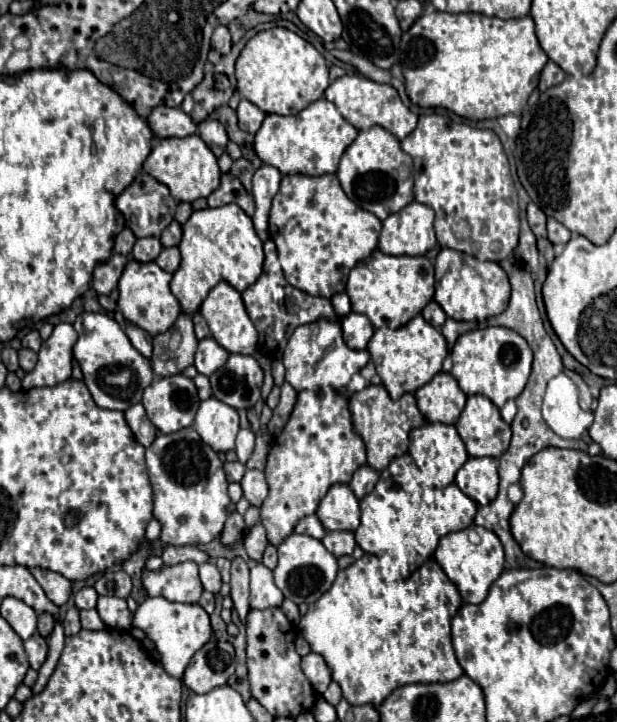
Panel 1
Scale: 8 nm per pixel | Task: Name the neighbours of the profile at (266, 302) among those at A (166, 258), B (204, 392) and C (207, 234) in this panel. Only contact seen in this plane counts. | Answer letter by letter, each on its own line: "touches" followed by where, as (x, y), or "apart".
A: apart
B: apart
C: touches (262, 268)

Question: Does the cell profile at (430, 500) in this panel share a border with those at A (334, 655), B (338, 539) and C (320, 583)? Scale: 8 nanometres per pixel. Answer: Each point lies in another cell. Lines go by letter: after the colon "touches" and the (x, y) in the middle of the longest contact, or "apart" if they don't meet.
A: touches (388, 574)
B: touches (354, 539)
C: apart

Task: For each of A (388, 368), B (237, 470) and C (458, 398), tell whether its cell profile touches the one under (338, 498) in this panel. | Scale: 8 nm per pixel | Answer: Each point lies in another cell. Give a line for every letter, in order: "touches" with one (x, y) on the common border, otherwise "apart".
A: apart
B: apart
C: apart

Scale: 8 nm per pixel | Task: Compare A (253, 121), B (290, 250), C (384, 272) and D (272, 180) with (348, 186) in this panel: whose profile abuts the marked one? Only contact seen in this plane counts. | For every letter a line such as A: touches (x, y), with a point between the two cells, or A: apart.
A: apart
B: touches (353, 200)
C: apart
D: apart

